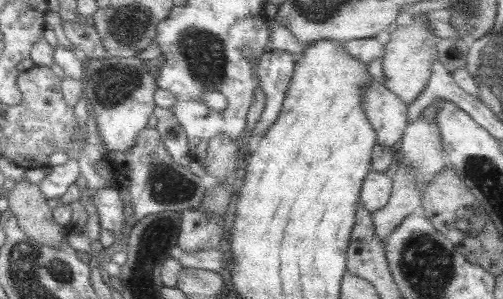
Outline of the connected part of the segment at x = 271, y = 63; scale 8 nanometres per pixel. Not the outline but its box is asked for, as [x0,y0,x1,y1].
[251,50,297,144]

